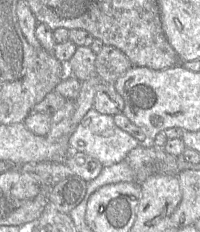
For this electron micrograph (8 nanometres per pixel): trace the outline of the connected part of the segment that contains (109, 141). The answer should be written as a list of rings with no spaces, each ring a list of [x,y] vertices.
[[[94,108],[69,137],[70,151],[96,158],[104,167],[125,161],[127,154],[139,144],[115,124],[113,116],[101,114]]]

